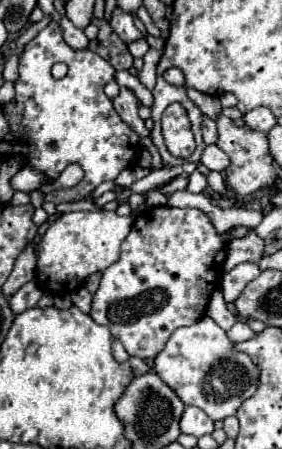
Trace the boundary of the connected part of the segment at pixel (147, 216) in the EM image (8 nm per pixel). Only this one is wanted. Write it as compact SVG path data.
M131 194L129 206L139 216L121 244L119 262L101 276L99 290L93 294L91 318L107 326L131 356L151 362L175 328L191 326L205 314L213 294L209 290L227 256L227 244L243 238L251 228L235 226L219 234L211 218L197 208L157 206L145 210L145 194Z

